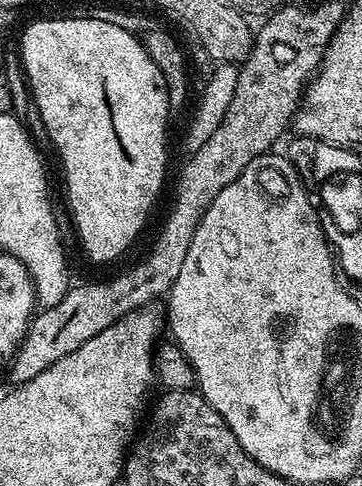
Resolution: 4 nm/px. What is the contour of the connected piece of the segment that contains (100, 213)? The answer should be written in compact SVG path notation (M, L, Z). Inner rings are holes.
M59 17L59 19L36 19L28 28L24 31L24 54L22 54L22 60L25 63L26 83L29 83L31 101L38 107L39 122L44 122L44 127L48 130L48 135L52 138L52 143L56 146L56 151L60 154L60 163L64 166L64 183L68 186L68 207L72 210L72 219L76 222L76 235L80 238L80 243L84 246L84 251L93 259L96 263L108 263L111 259L116 259L136 238L140 235L140 230L144 227L144 222L148 219L148 214L152 211L152 206L156 203L156 198L160 195L160 190L164 187L164 166L168 163L168 118L170 118L170 112L168 110L168 86L166 81L162 77L162 73L158 69L158 65L154 65L154 61L150 61L150 53L146 53L143 42L135 34L127 31L126 29L118 28L117 25L112 25L107 21L98 20L74 20L67 19L65 17Z

